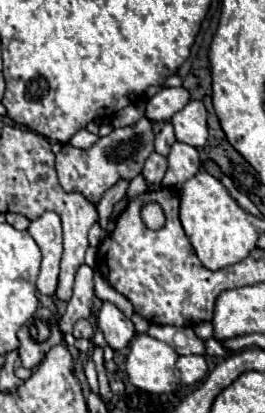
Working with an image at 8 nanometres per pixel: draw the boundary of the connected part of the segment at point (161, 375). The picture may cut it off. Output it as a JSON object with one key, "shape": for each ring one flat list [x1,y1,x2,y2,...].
{"shape":[[137,334,129,344,125,366,133,386,151,394,167,394,179,384,175,362,177,352,173,346,151,338,149,334]]}

